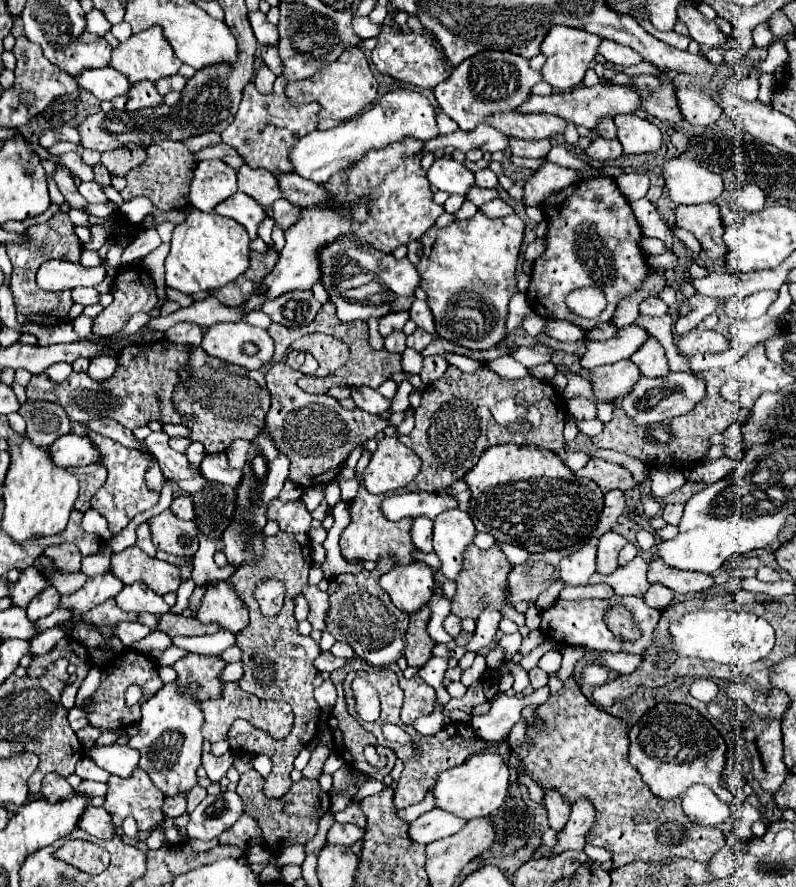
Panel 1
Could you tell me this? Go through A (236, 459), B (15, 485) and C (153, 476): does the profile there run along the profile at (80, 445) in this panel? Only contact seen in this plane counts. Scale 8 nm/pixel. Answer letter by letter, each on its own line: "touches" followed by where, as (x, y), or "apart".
A: apart
B: touches (53, 462)
C: apart

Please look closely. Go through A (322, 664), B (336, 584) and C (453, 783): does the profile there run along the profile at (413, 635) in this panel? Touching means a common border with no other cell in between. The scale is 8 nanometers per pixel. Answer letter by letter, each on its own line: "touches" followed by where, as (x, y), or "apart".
A: apart
B: touches (405, 635)
C: apart

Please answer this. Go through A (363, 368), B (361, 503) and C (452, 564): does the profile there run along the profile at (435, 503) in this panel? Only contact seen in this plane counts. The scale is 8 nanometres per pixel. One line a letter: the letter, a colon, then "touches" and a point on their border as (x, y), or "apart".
A: apart
B: touches (387, 517)
C: touches (445, 511)

